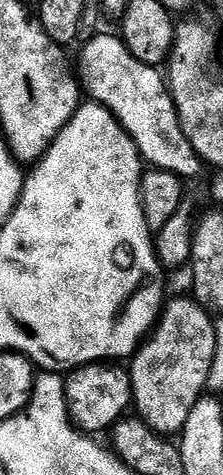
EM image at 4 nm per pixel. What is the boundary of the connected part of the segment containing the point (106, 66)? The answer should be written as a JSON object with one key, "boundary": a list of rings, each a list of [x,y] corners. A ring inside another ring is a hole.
{"boundary":[[[89,36],[88,42],[80,49],[78,80],[83,92],[87,96],[89,93],[92,96],[89,98],[95,104],[110,110],[136,144],[136,149],[145,162],[167,163],[173,170],[180,171],[184,165],[184,157],[179,153],[180,145],[182,149],[180,122],[161,70],[134,59],[119,36],[104,36]]]}

